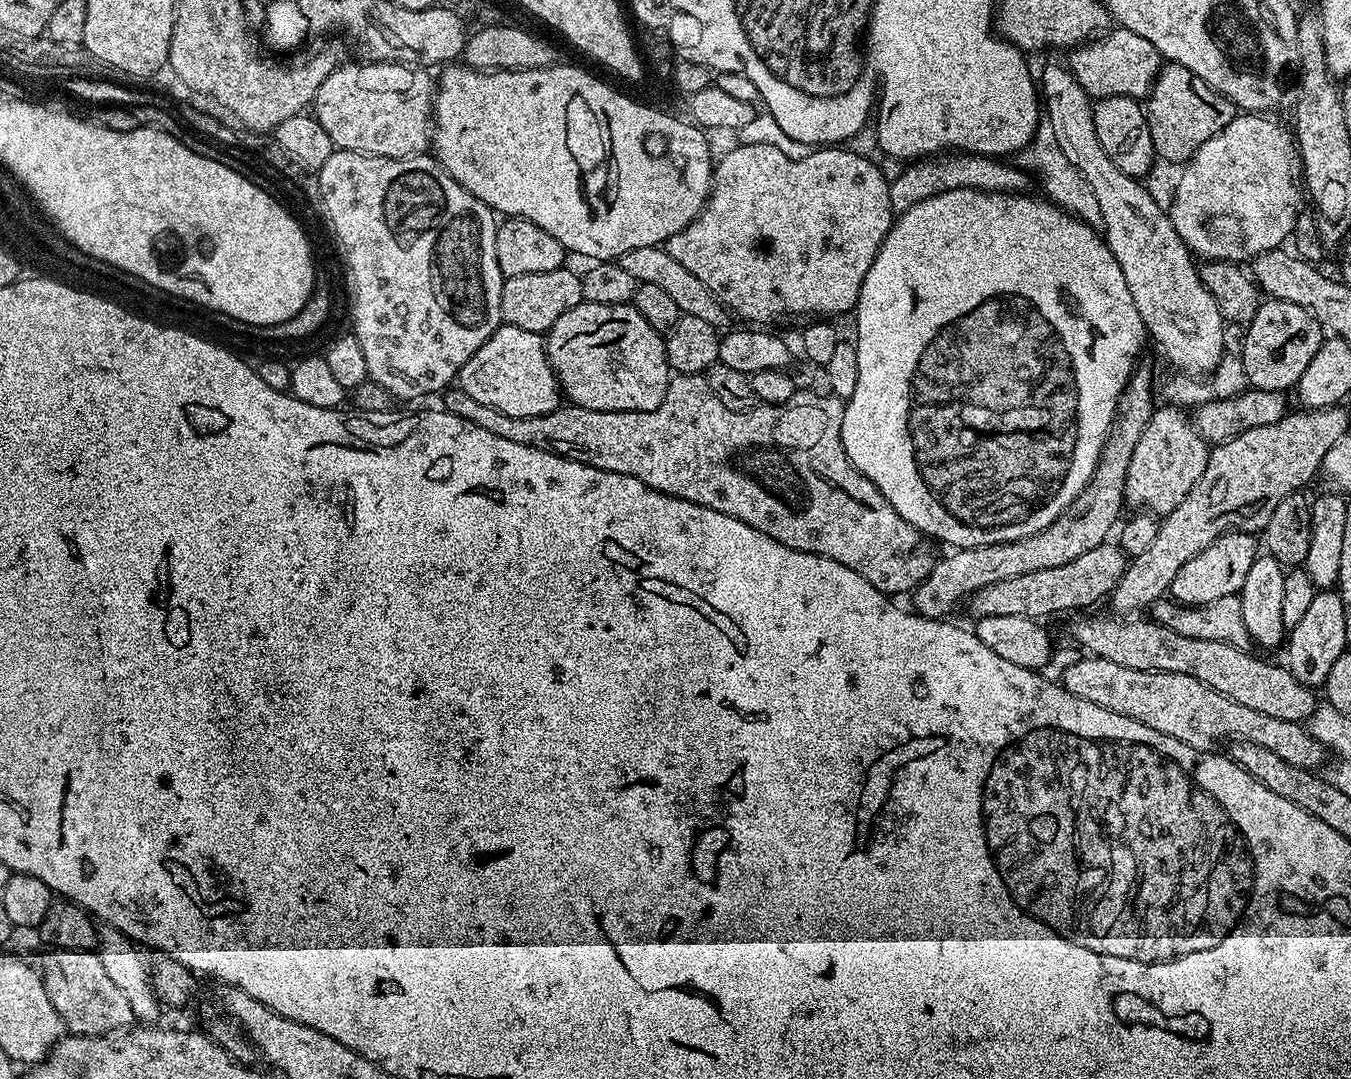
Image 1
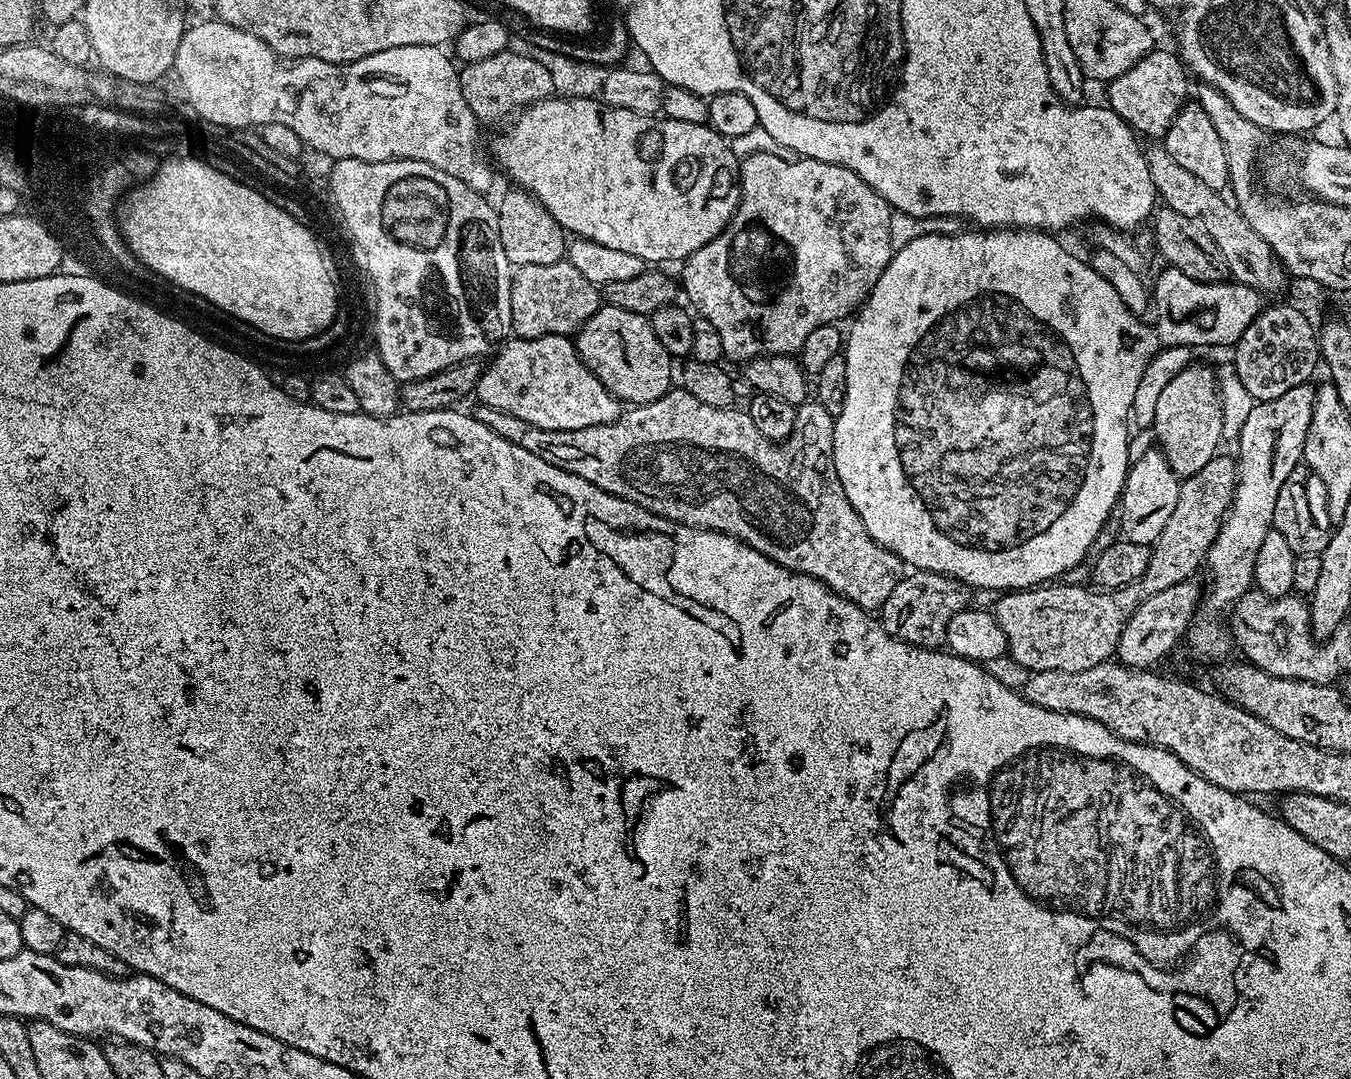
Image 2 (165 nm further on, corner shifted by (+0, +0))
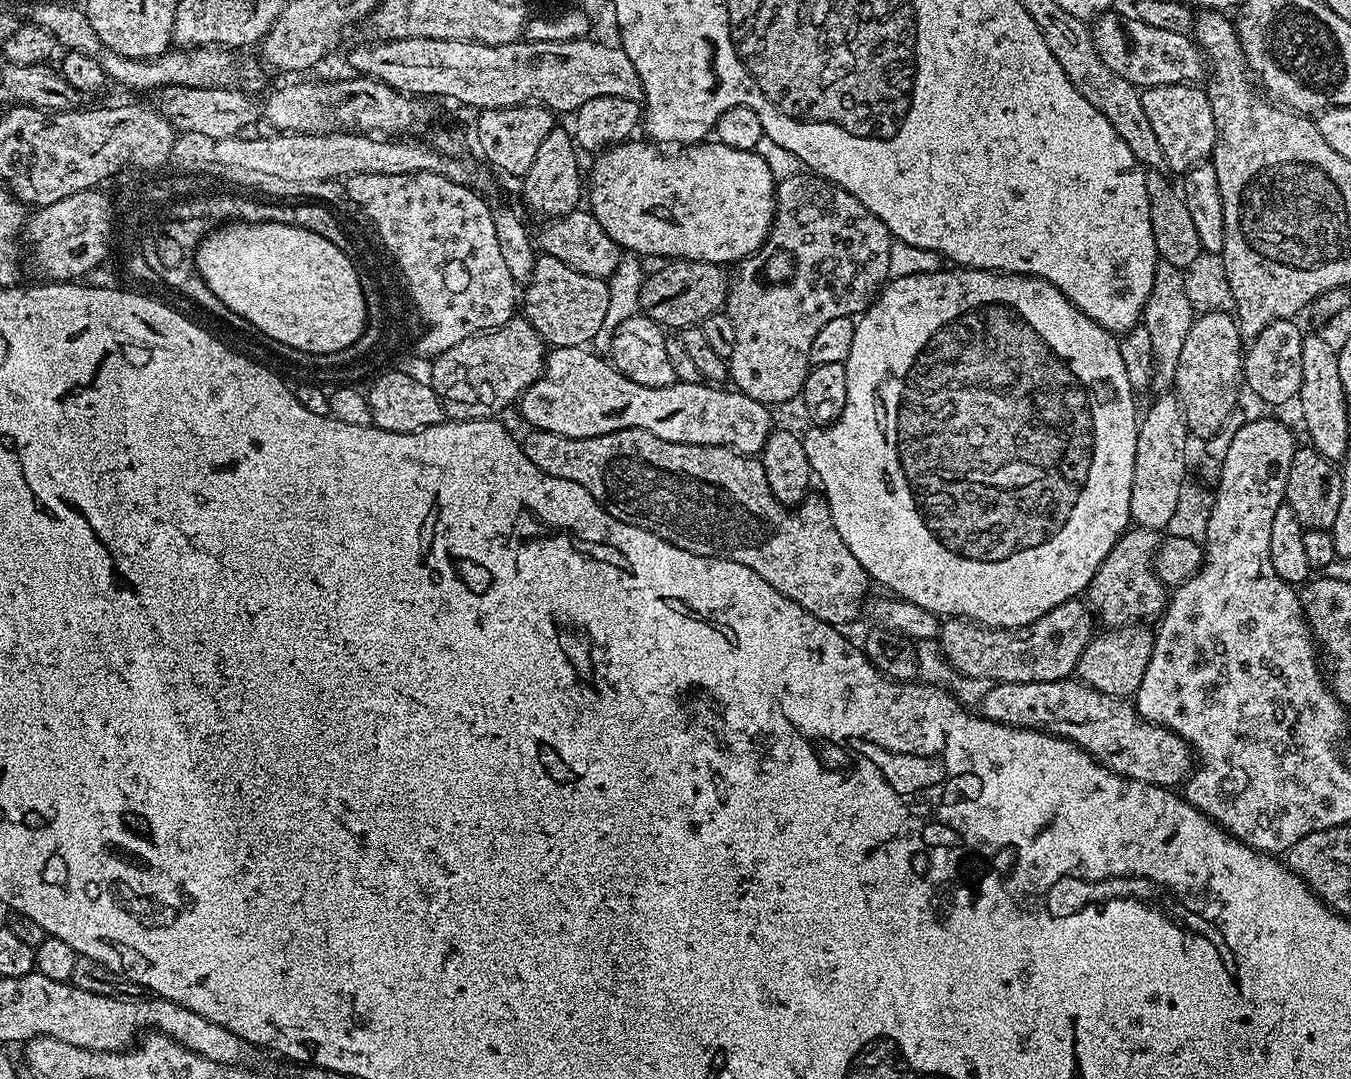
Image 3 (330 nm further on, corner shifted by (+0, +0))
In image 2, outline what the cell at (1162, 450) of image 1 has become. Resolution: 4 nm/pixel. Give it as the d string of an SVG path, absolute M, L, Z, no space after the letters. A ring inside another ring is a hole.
M1192 362L1180 373L1174 375L1174 378L1171 378L1170 382L1163 387L1162 394L1158 397L1150 428L1152 432L1156 431L1156 440L1160 443L1157 444L1158 451L1164 455L1170 470L1174 470L1176 476L1183 478L1198 474L1198 470L1202 470L1206 462L1210 462L1217 456L1219 448L1216 447L1222 444L1223 408L1220 405L1216 372L1212 368L1208 369L1204 364Z

